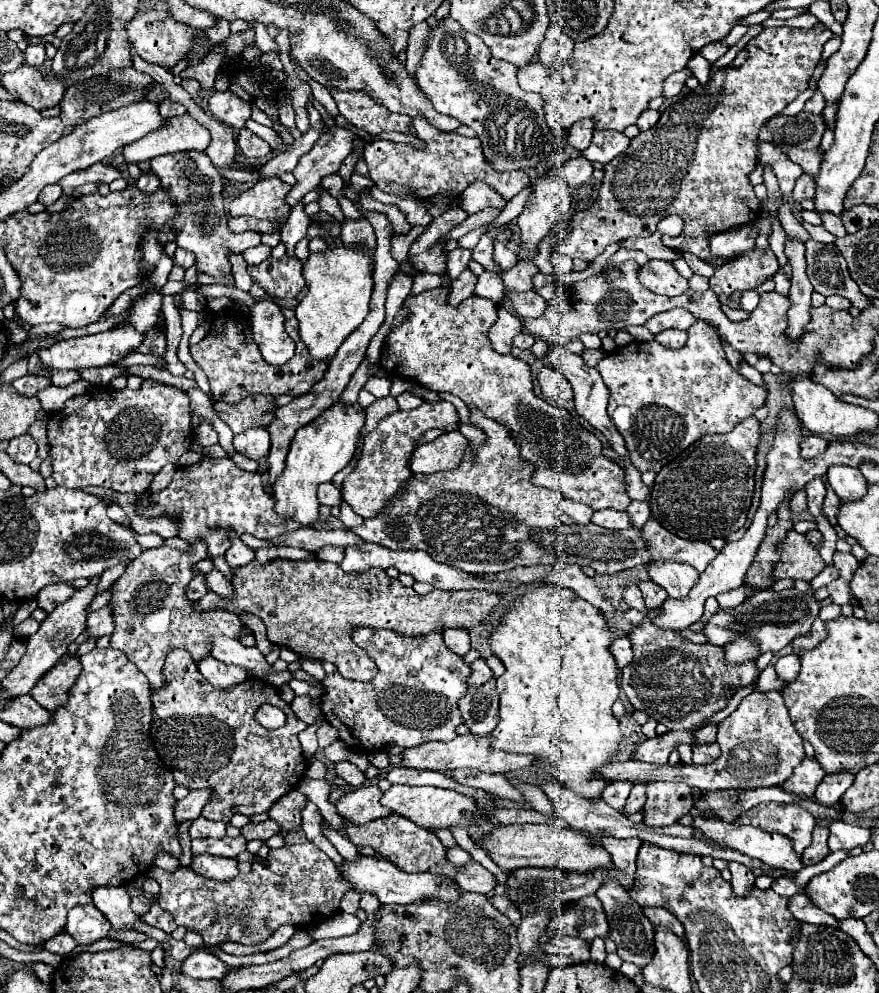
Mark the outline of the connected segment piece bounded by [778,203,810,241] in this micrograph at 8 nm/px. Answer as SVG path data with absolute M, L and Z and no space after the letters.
M780 203L778 205L778 219L780 219L780 223L782 223L782 227L784 227L784 231L790 235L798 235L798 239L800 241L808 241L810 239L810 233L802 227L802 223L792 215L792 211L790 211L790 207L786 205L786 203Z

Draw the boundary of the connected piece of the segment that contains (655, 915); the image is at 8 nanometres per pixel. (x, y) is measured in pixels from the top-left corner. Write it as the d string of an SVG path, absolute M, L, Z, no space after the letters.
M646 907L644 915L650 919L650 923L654 927L668 927L674 935L684 937L684 927L680 925L680 921L668 911L668 909L660 909L660 907Z

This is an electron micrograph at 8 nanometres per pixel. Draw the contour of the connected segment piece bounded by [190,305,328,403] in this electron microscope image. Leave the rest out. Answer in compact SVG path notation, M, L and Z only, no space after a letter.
M206 305L206 313L210 313L210 323L220 321L222 329L208 331L208 335L198 345L190 347L190 353L192 353L192 359L200 365L200 369L208 375L214 401L238 403L248 393L264 393L264 395L284 395L286 393L292 397L300 397L300 395L308 393L312 389L312 385L316 381L320 381L320 377L328 369L328 363L312 359L306 345L302 345L302 341L298 337L296 317L286 321L286 331L296 343L296 355L282 367L272 367L262 359L260 351L256 349L256 343L252 341L252 323L248 321L244 311L236 311L234 307L228 307L220 313L214 313Z

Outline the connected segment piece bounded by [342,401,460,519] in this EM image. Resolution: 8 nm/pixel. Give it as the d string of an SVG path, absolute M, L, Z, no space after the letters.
M424 401L420 407L416 407L412 411L396 411L392 415L382 417L378 421L378 427L366 435L364 447L362 447L362 457L360 457L356 469L342 483L344 501L360 517L364 517L364 519L376 517L398 495L406 493L406 485L414 477L408 461L412 461L412 451L416 449L418 439L430 429L442 429L446 433L452 429L460 429L460 415L458 415L456 407L448 401L440 401L440 403Z

